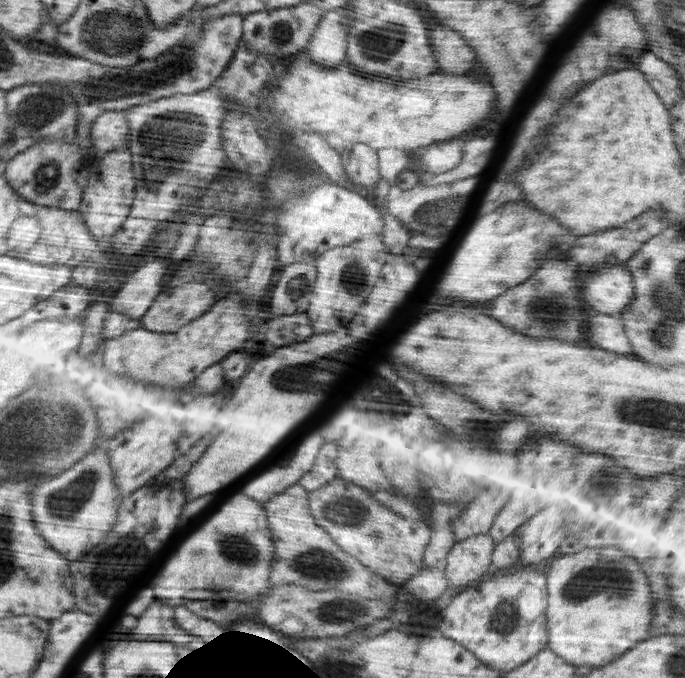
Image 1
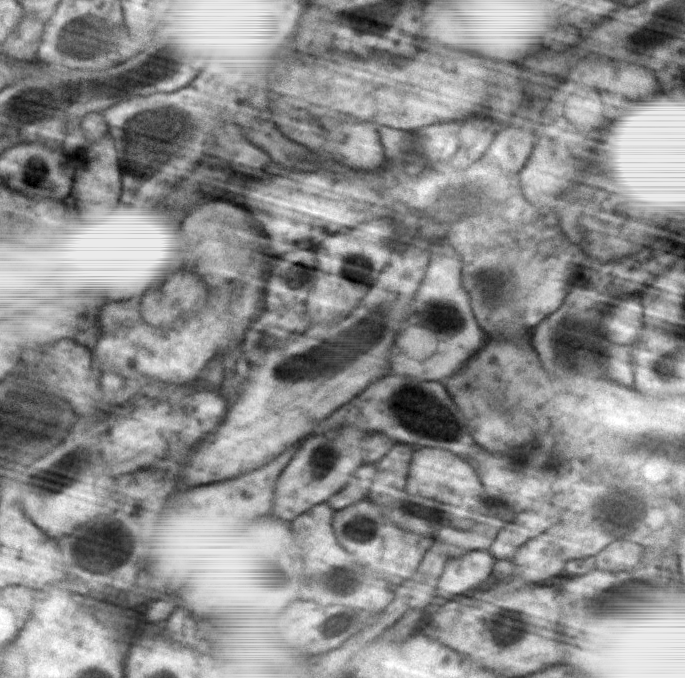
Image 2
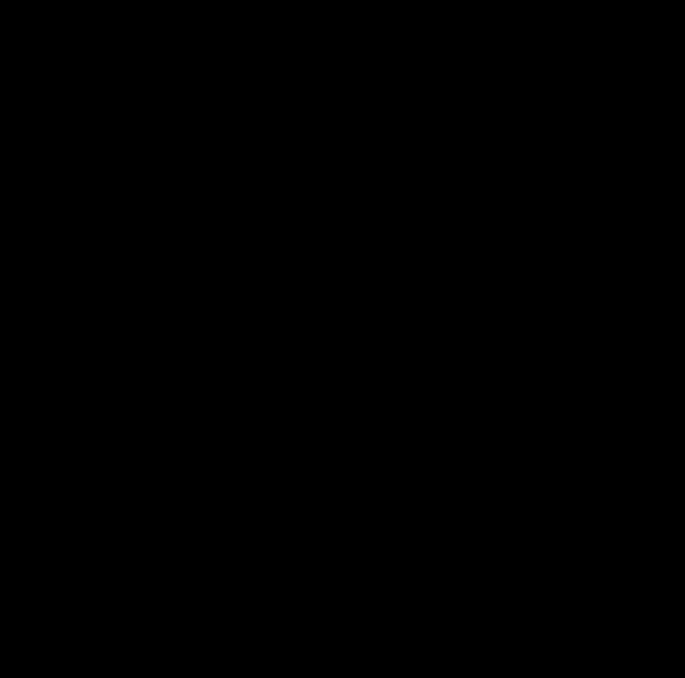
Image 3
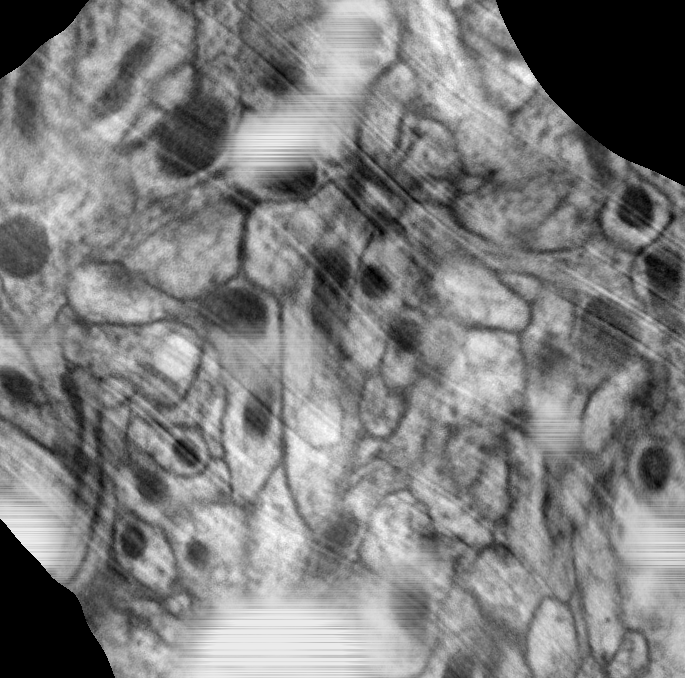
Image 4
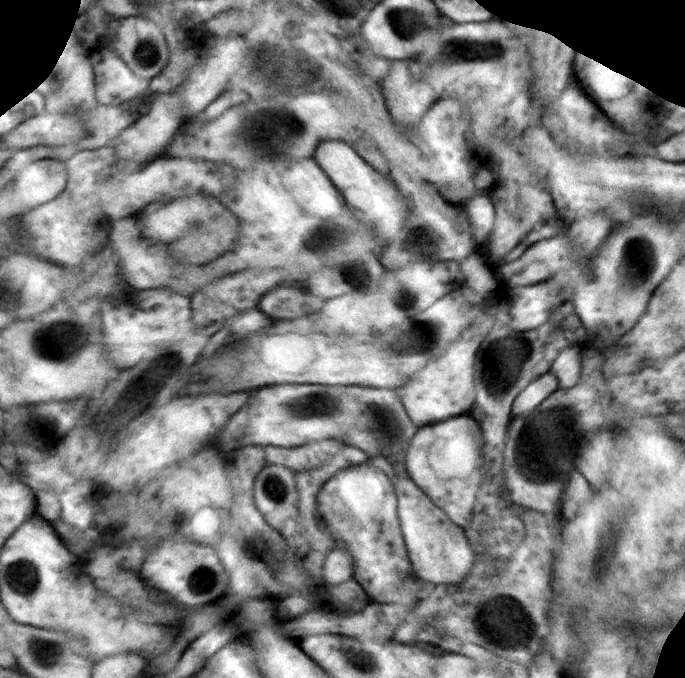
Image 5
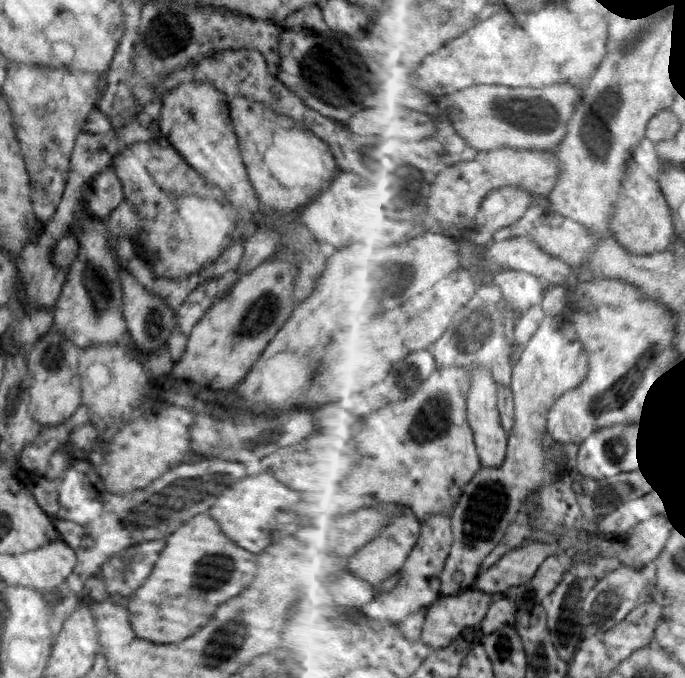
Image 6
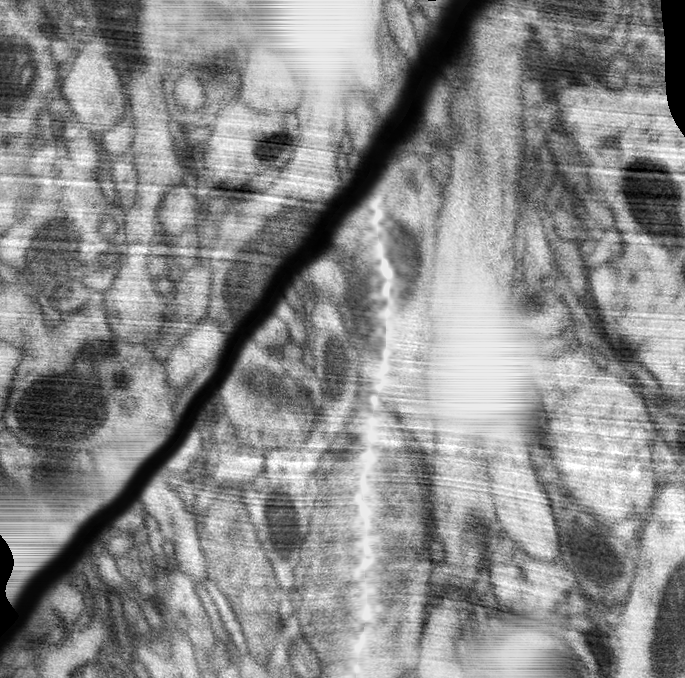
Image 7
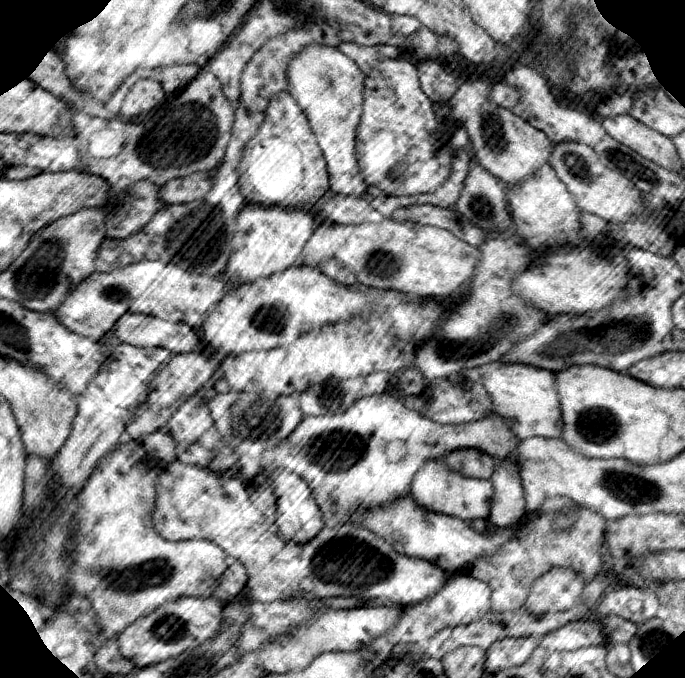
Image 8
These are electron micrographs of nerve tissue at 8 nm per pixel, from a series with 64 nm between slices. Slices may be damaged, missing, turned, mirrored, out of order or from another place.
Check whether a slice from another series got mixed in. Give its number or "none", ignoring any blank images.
7

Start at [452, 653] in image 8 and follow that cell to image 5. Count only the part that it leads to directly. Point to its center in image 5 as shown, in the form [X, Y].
[116, 86]

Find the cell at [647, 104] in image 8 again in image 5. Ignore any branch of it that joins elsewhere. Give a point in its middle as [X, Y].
[118, 674]

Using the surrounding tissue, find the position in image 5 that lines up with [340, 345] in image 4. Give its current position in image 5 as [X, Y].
[352, 333]

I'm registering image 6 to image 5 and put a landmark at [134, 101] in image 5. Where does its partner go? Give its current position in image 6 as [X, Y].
[470, 643]

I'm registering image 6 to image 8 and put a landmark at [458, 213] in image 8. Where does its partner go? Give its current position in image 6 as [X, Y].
[174, 318]

